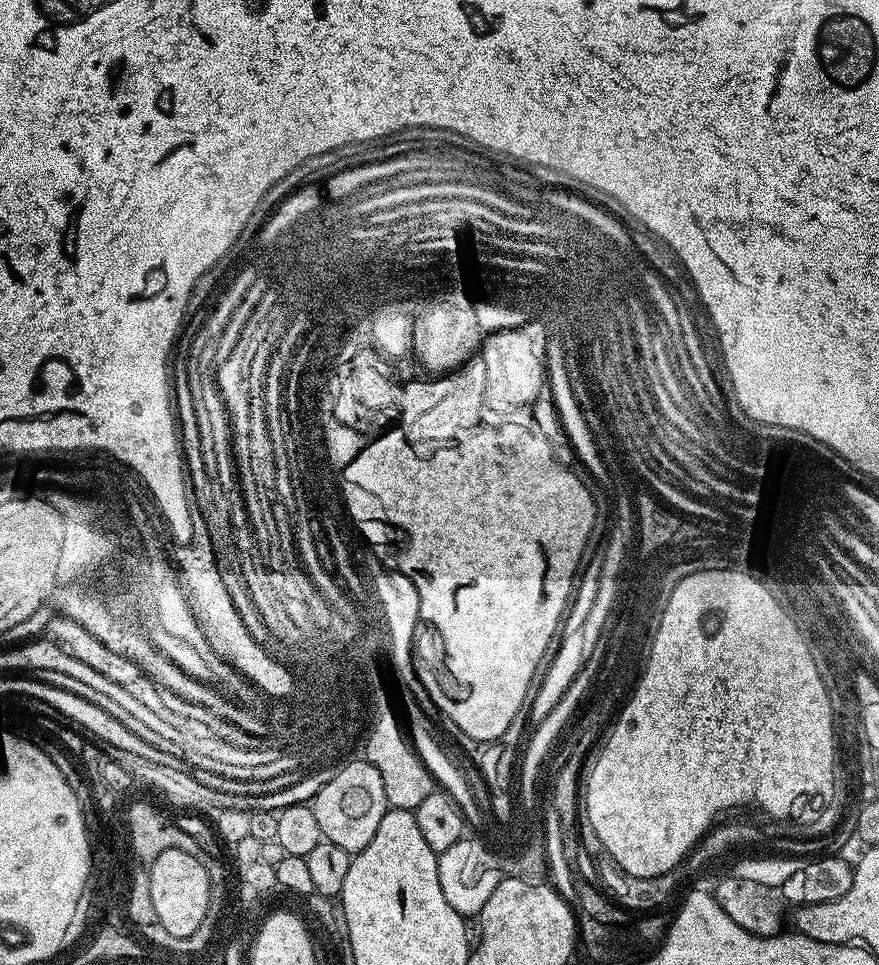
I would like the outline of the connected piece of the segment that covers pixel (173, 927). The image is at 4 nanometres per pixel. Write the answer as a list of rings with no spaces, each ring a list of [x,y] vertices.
[[[162,850],[162,854],[158,854],[158,858],[147,865],[146,871],[150,878],[150,902],[154,906],[156,924],[178,939],[186,939],[194,934],[210,913],[211,882],[206,874],[206,866],[202,866],[192,852]]]

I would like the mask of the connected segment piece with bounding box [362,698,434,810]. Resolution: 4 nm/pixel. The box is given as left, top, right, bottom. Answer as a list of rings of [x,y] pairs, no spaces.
[[[393,699],[380,700],[380,719],[376,719],[376,729],[366,734],[367,744],[362,756],[382,774],[382,790],[386,790],[389,808],[407,808],[414,810],[434,790],[434,779],[423,764],[412,745],[411,739],[400,729],[400,720],[396,717]]]

